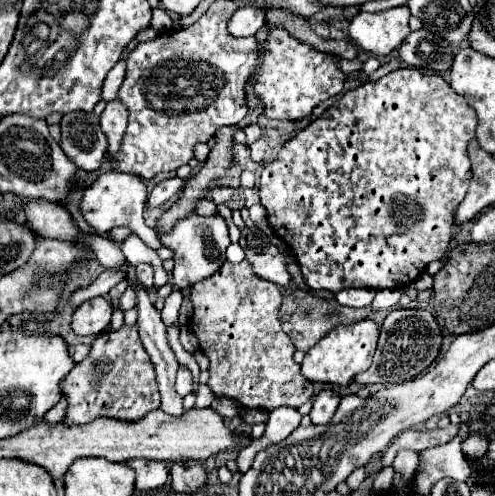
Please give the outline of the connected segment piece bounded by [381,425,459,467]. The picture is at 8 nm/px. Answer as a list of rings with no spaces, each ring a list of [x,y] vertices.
[[[449,425],[447,429],[433,429],[433,431],[419,431],[419,429],[409,429],[409,431],[403,431],[391,445],[389,445],[385,456],[381,457],[382,466],[391,465],[393,458],[397,451],[401,449],[411,449],[415,453],[421,453],[429,447],[435,447],[435,445],[443,445],[443,443],[449,443],[453,437],[457,437],[459,433],[459,427],[457,425]]]

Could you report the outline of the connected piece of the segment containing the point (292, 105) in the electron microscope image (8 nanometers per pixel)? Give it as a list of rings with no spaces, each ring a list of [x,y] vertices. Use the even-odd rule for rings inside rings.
[[[277,27],[269,31],[265,43],[265,57],[253,75],[253,91],[265,103],[265,115],[281,121],[295,121],[311,113],[311,109],[325,99],[341,93],[345,73],[329,59],[327,53],[319,53],[309,45],[291,37],[285,29]]]

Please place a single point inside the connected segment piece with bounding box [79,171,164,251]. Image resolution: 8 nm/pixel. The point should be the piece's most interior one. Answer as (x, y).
(116, 199)

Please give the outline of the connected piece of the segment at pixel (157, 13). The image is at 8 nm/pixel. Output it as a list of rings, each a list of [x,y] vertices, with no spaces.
[[[157,7],[152,10],[152,18],[150,22],[157,33],[162,33],[171,30],[171,17],[167,13],[163,13],[163,9]]]

